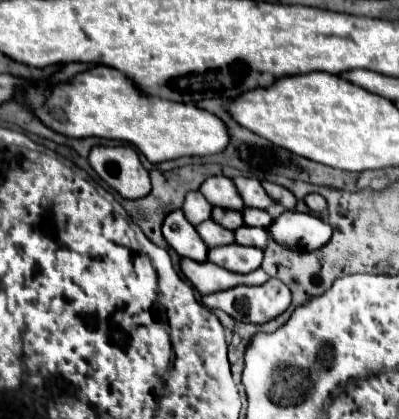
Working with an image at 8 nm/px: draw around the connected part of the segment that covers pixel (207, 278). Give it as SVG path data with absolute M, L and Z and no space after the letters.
M182 257L182 273L192 281L192 285L202 295L222 291L222 289L232 289L236 285L262 285L268 281L268 275L262 269L240 275L240 273L226 271L210 261L200 263L188 257Z

